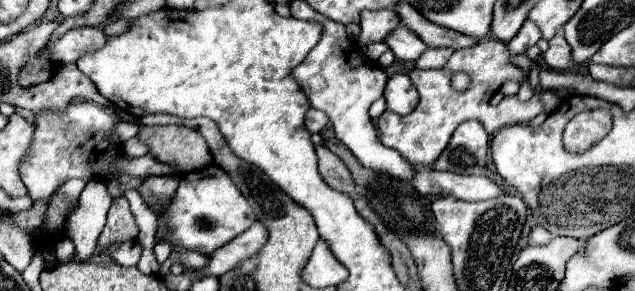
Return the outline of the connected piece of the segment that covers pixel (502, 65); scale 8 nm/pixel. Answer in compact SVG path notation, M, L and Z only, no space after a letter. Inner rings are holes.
M487 38L487 42L479 42L471 48L465 50L455 50L445 68L439 70L411 70L409 72L417 92L419 92L419 104L417 108L407 114L407 116L397 116L391 112L383 112L377 120L377 130L381 144L387 148L397 150L405 160L411 164L421 164L421 166L431 166L437 156L447 148L453 130L465 122L465 120L479 120L487 134L497 134L505 126L513 124L529 124L529 120L535 114L543 112L543 106L539 102L539 94L535 94L529 102L519 102L517 98L505 98L497 108L489 106L489 98L507 82L507 80L517 80L519 84L529 80L529 70L523 68L513 68L509 64L509 52L503 42L495 38ZM453 66L467 66L467 76L471 78L471 84L467 90L459 92L451 86L451 78L455 74Z

